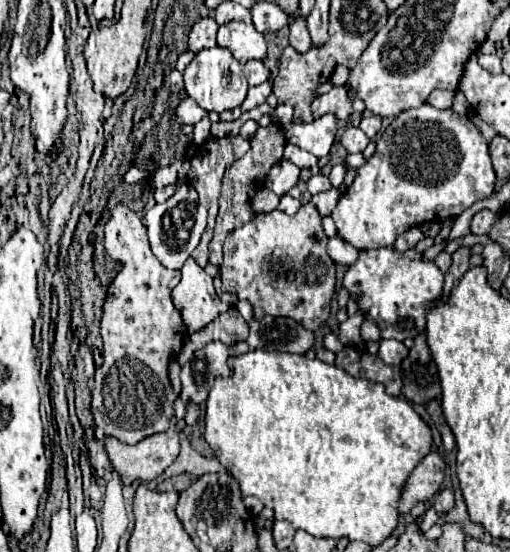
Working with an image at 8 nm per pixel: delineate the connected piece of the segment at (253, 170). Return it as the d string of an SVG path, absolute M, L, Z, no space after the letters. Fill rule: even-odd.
M277 123L269 124L265 128L259 128L257 134L251 138L251 150L239 158L237 162L231 164L231 168L225 172L223 178L223 192L219 198L219 214L217 214L217 224L215 224L215 232L213 232L213 240L209 244L209 262L219 266L223 262L223 254L221 254L221 246L227 238L227 234L233 228L239 228L245 225L253 218L253 210L249 204L249 192L253 188L257 188L259 184L263 184L265 176L269 174L271 166L277 164L281 160L281 154L284 153L286 139L284 138L281 126Z

